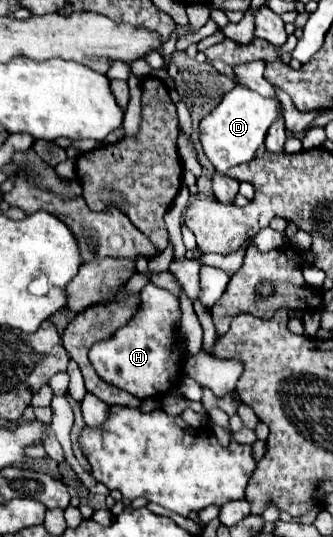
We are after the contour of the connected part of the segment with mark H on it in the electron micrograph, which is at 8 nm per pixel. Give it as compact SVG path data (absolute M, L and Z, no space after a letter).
M148 283L140 291L140 299L138 313L134 313L134 317L110 339L94 343L88 359L106 383L124 389L138 399L148 399L164 395L172 387L176 373L182 371L184 355L178 341L178 323L182 319L182 311L176 295L172 295L168 289L156 287L154 283Z

